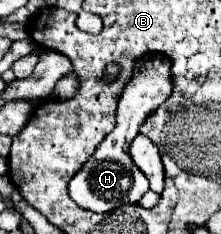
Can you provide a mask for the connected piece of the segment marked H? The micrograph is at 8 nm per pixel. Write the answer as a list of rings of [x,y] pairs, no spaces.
[[[161,56],[145,58],[139,64],[141,66],[135,68],[135,74],[129,86],[125,86],[121,94],[115,130],[107,134],[105,140],[97,146],[105,150],[95,150],[95,154],[85,162],[85,166],[69,182],[69,194],[73,202],[95,214],[111,212],[123,204],[139,204],[143,194],[149,192],[149,182],[145,174],[141,174],[141,170],[135,166],[129,154],[129,148],[133,138],[139,134],[141,122],[151,114],[151,110],[155,110],[161,102],[165,102],[167,94],[171,92],[171,74],[169,74],[169,60]]]

